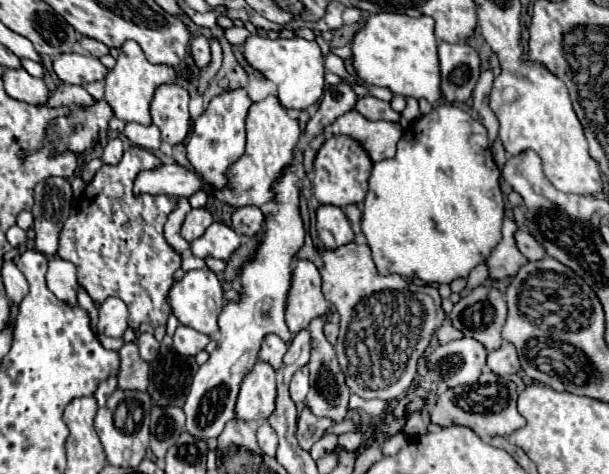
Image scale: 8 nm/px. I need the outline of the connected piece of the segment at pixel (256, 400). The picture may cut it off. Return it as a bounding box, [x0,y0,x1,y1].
[235,361,275,423]

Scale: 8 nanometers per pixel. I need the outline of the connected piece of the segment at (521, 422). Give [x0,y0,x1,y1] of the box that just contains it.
[431,369,527,441]

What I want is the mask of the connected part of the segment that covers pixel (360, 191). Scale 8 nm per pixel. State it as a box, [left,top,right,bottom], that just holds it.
[313,135,373,207]

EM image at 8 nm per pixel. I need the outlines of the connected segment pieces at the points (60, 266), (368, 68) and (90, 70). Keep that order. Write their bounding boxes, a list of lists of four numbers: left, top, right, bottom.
[[46,256,77,303],[353,13,441,103],[53,53,107,85]]

